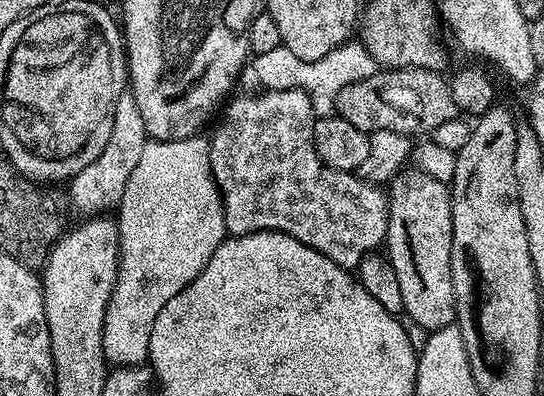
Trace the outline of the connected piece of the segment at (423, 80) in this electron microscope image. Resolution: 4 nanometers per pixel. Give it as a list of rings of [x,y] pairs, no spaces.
[[[433,68],[377,70],[371,77],[340,90],[337,115],[367,134],[376,130],[396,130],[411,138],[425,137],[444,122],[460,116],[452,98],[450,81],[442,74]]]

